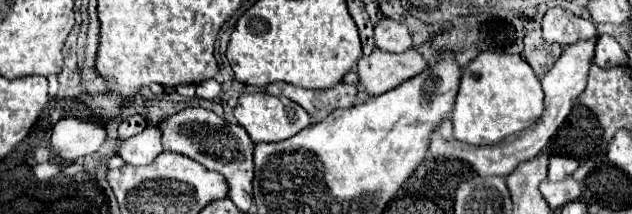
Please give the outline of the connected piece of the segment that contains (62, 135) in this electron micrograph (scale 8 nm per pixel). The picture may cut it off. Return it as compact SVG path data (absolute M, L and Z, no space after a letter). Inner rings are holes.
M64 118L54 126L50 134L50 146L64 160L76 160L94 154L104 138L106 132L102 126L76 118Z

